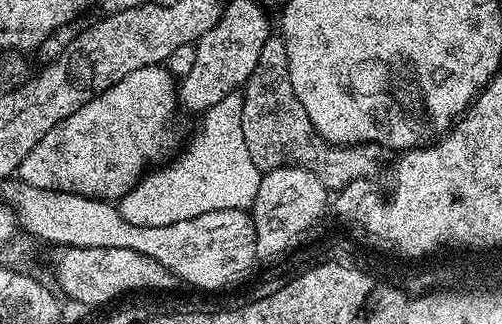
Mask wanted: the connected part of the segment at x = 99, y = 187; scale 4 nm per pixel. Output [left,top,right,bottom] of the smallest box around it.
[16,65,179,200]

